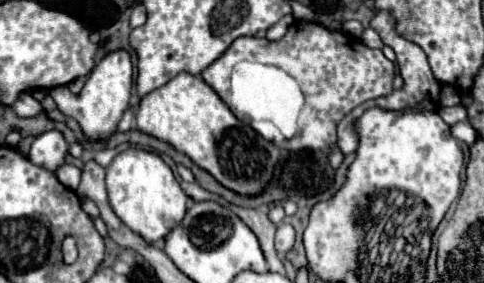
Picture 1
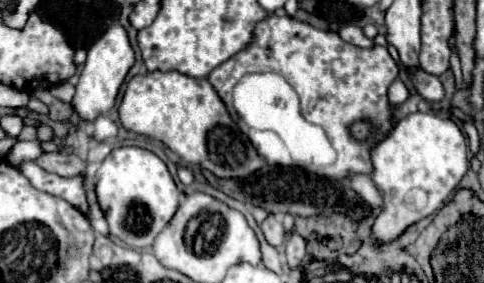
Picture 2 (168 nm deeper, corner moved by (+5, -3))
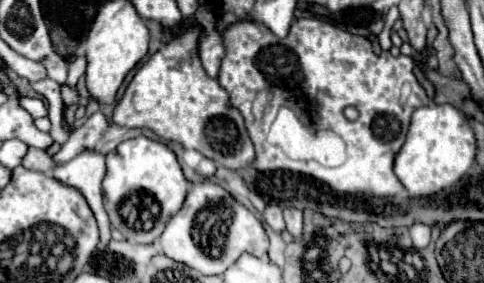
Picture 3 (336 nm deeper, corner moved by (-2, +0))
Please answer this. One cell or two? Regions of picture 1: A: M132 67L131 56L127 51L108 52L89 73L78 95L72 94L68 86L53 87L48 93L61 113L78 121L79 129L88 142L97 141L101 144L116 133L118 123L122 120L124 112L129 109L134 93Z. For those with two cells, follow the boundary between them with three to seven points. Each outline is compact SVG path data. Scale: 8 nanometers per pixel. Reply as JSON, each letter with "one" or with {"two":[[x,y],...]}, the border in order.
{"A":"one"}

